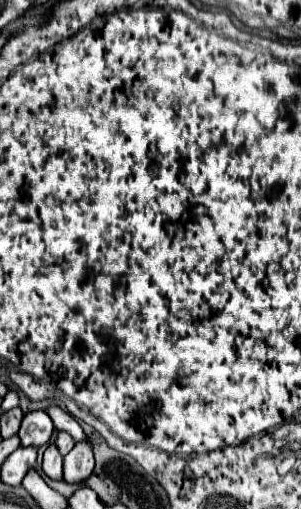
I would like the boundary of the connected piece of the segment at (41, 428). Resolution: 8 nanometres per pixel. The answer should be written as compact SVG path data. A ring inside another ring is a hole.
M35 410L35 412L27 412L23 416L21 430L19 430L19 438L21 438L23 446L47 444L51 434L53 434L53 422L47 416L47 412Z

